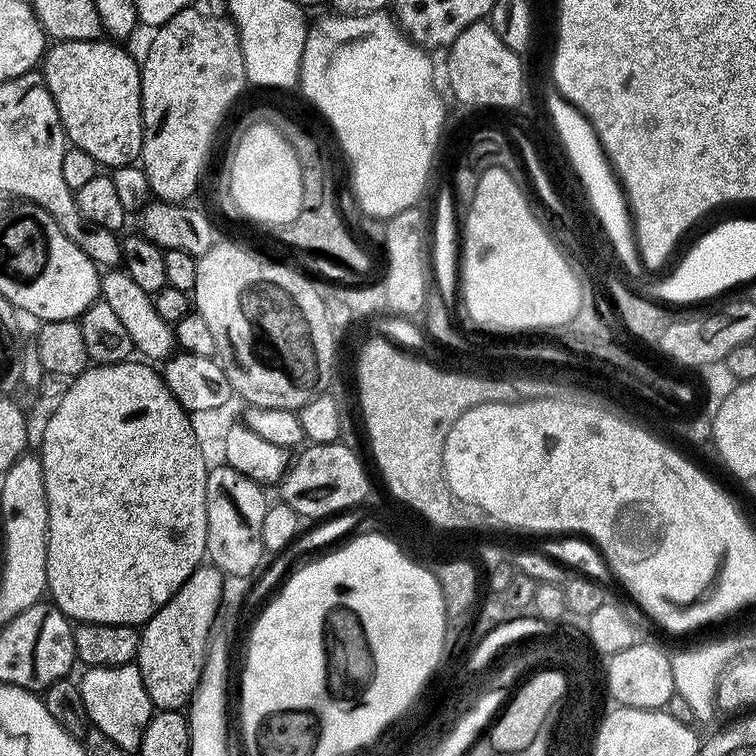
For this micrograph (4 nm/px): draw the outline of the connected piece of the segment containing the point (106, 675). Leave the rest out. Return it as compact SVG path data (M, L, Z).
M135 663L114 666L113 668L88 668L85 676L78 680L82 702L85 703L88 723L93 728L97 728L110 738L111 742L117 744L122 750L129 754L135 753L142 742L142 734L146 726L151 722L154 715L152 699L150 694L146 694L146 686L142 682L142 674Z

